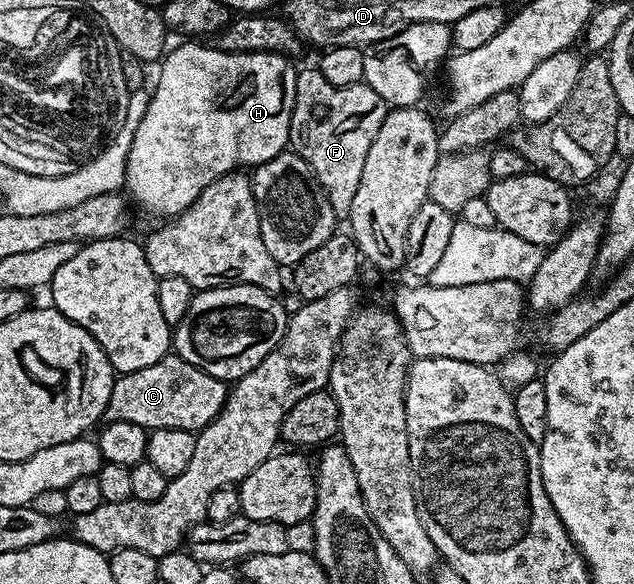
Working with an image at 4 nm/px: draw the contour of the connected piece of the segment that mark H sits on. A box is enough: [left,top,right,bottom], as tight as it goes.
[125,43,298,217]

